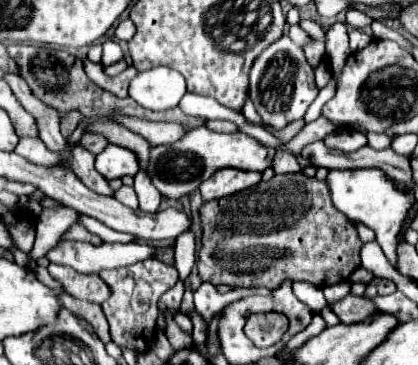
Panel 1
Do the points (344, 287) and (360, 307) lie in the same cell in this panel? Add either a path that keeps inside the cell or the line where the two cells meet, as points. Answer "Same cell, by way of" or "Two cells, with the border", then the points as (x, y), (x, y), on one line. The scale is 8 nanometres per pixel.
Two cells, with the border (330, 305), (335, 304), (336, 302), (340, 302), (340, 300), (343, 300), (349, 293), (351, 293)

